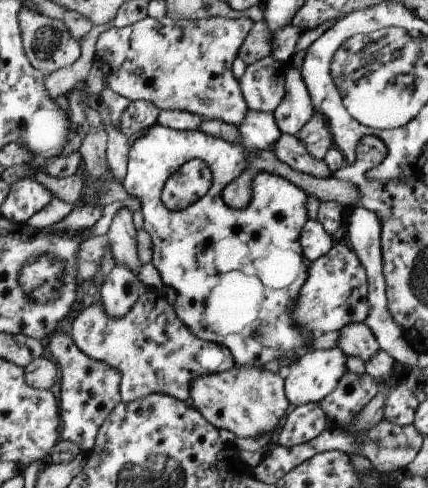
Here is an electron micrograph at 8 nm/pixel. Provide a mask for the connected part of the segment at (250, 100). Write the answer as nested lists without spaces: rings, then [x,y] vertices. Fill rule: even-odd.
[[[270,55],[245,65],[237,83],[246,106],[271,114],[283,97],[286,68],[287,63],[275,61]]]

